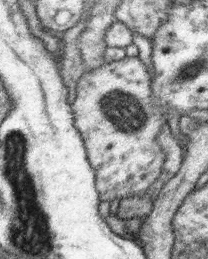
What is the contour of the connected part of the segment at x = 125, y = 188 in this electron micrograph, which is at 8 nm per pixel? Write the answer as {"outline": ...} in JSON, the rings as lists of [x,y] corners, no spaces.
{"outline":[[[125,56],[122,60],[104,63],[96,70],[84,73],[78,81],[77,96],[71,103],[71,110],[87,151],[87,158],[95,169],[95,186],[102,202],[130,195],[142,196],[161,174],[165,153],[157,142],[157,135],[166,124],[166,119],[161,107],[153,103],[156,92],[151,83],[146,65],[138,56]]]}

